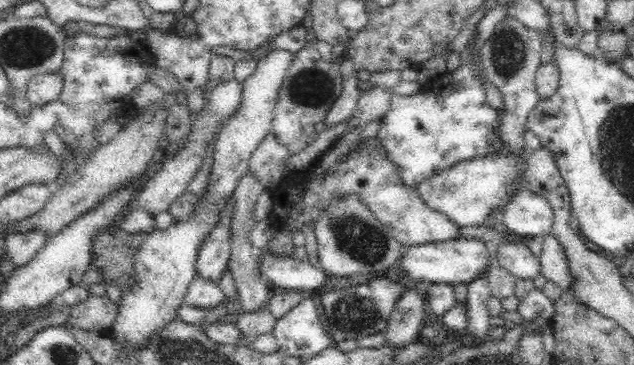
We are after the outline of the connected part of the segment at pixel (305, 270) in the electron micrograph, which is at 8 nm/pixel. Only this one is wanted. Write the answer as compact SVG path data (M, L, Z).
M267 251L260 266L264 278L268 278L274 290L313 290L322 292L329 284L331 274L322 266L313 266L308 260L293 260L285 255L273 255Z

